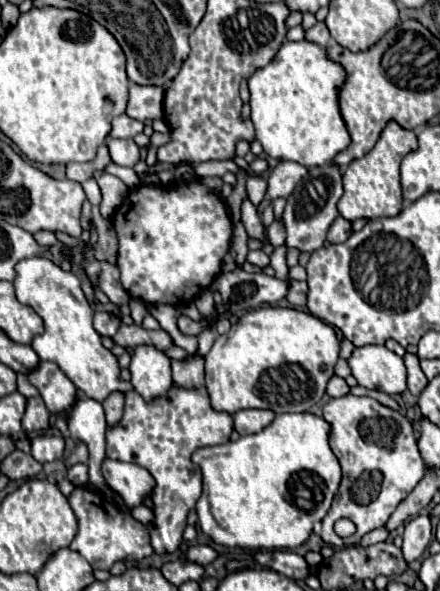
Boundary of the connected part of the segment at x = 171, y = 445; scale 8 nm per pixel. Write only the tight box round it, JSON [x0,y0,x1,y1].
[106,385,234,553]

